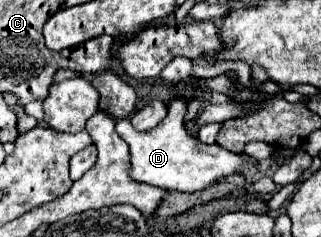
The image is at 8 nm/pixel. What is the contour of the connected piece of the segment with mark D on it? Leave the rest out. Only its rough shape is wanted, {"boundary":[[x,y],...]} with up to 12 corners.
{"boundary":[[187,102],[129,144],[135,182],[199,192],[239,172],[249,156],[203,144],[181,124]]}

